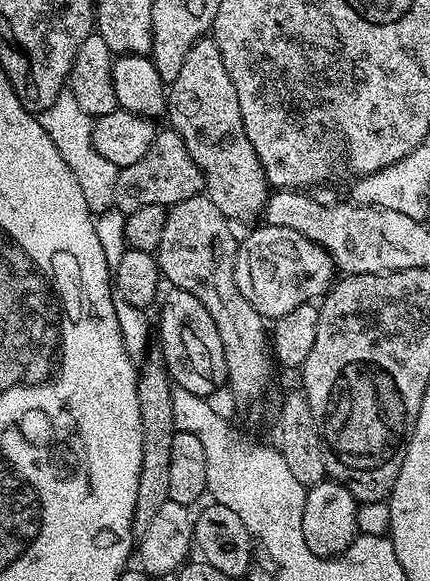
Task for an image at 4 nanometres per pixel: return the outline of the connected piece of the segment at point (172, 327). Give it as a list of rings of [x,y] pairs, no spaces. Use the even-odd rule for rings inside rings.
[[[171,289],[170,295],[160,302],[162,315],[156,318],[156,338],[162,341],[160,353],[175,387],[203,396],[216,388],[227,385],[224,344],[220,344],[220,332],[208,316],[208,308],[192,296],[192,292]]]

